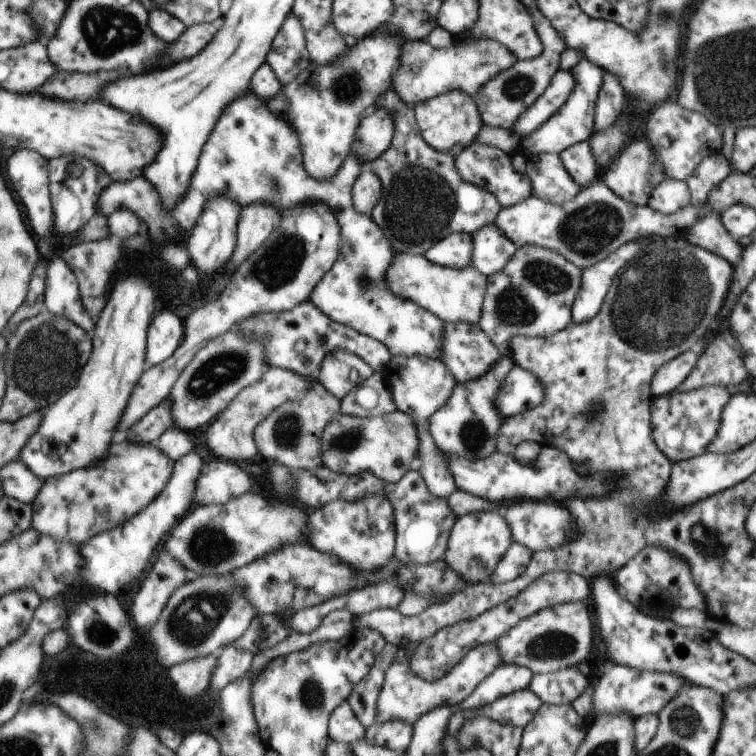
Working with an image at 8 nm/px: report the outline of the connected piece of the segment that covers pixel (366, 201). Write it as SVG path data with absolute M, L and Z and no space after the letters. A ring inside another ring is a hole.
M366 167L358 176L352 193L354 208L359 213L372 216L374 207L382 196L382 182L371 168Z

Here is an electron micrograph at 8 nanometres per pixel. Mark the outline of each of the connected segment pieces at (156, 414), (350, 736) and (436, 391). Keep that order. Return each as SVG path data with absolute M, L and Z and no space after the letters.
M168 400L157 406L138 424L130 428L128 442L134 444L156 444L174 425L172 403Z
M347 702L341 704L329 718L329 738L344 744L356 744L364 739L366 728L356 718Z
M392 356L389 369L391 379L387 380L396 403L397 410L416 416L418 419L429 420L436 415L453 396L457 388L457 378L452 370L441 360L425 356Z

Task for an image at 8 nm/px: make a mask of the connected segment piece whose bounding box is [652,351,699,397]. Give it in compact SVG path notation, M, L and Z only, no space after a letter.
M686 351L665 363L652 378L652 397L666 395L684 384L697 366L698 357L697 353Z

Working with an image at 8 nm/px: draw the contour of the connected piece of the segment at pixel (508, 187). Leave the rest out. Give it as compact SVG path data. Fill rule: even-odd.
M474 142L472 146L458 155L457 168L466 181L478 185L480 188L485 188L486 192L497 196L502 207L509 207L524 202L532 195L530 178L514 169L512 158L512 154L502 151L500 148Z

